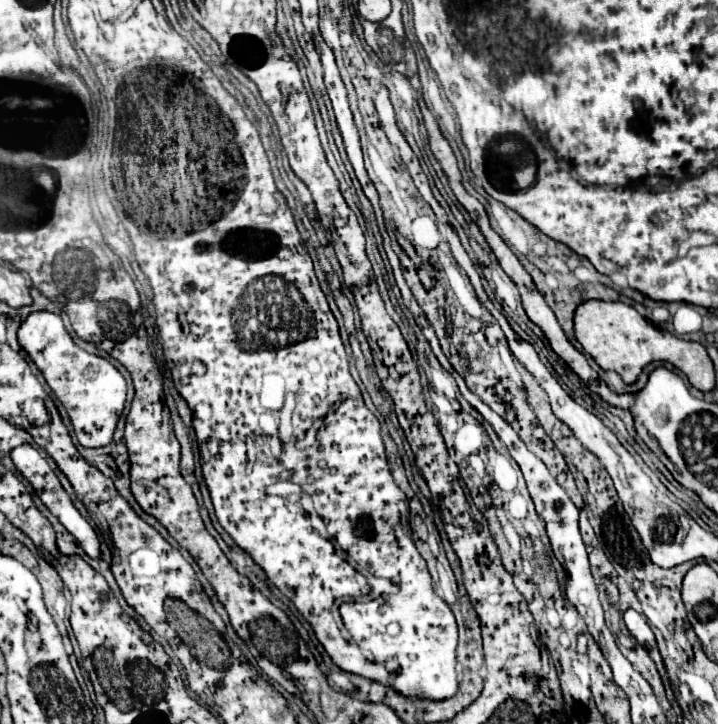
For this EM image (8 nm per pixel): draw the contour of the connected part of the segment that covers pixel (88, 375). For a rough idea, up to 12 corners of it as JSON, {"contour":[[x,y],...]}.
{"contour":[[54,312],[18,342],[84,448],[110,444],[126,380],[76,346]]}

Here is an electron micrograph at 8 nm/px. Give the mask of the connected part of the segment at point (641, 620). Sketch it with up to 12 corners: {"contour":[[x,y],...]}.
{"contour":[[636,610],[624,612],[630,632],[648,652],[654,662],[662,662],[656,638],[646,618]]}

